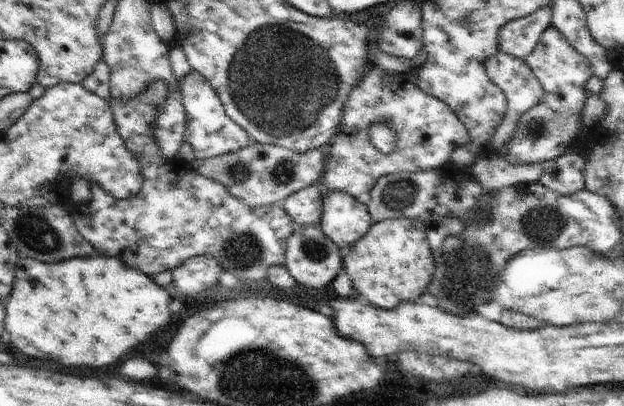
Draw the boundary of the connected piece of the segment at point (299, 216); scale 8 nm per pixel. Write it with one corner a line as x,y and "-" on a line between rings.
313,185
287,197
283,206
296,226
318,225
324,211
323,199
319,189

